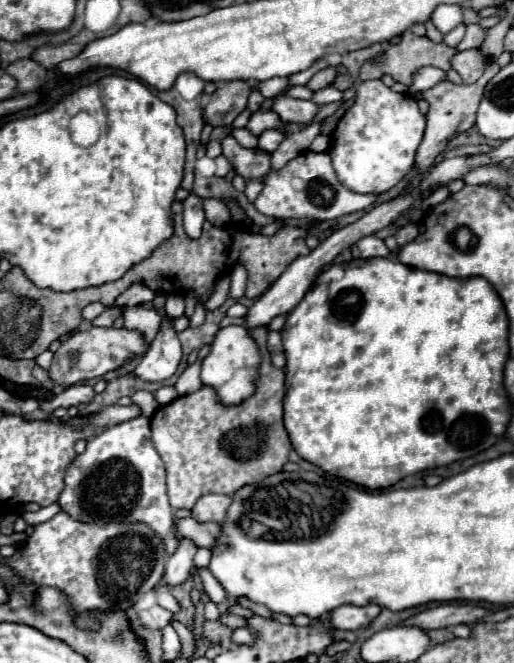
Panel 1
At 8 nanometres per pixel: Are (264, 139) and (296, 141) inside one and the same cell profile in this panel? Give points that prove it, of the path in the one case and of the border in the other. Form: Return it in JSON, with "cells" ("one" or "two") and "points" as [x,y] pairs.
{"cells":"two","points":[[271,153],[275,152],[275,150],[277,150],[277,148],[279,147],[279,144],[281,144],[281,142],[284,140],[284,133]]}

